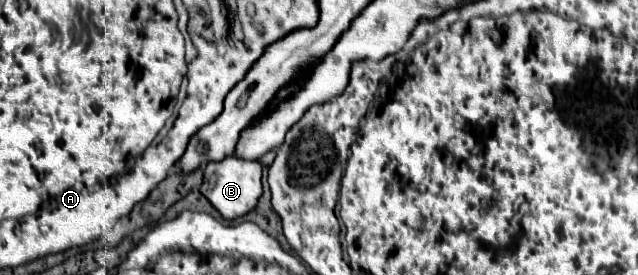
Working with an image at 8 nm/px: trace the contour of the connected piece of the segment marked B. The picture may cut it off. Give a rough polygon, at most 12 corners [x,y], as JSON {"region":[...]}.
{"region":[[208,162],[200,192],[222,214],[248,214],[262,196],[260,162]]}

